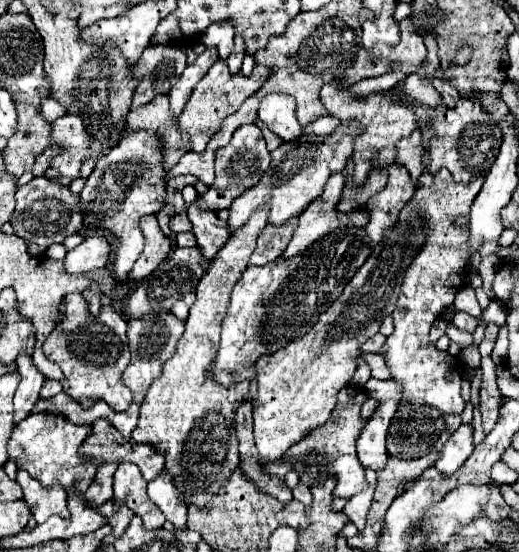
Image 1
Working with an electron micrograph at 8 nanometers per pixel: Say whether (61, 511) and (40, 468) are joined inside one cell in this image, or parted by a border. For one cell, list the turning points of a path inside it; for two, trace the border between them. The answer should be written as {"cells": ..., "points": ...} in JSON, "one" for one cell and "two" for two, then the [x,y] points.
{"cells":"two","points":[[19,470],[28,471],[43,486],[51,487],[55,484],[60,484],[65,488]]}

